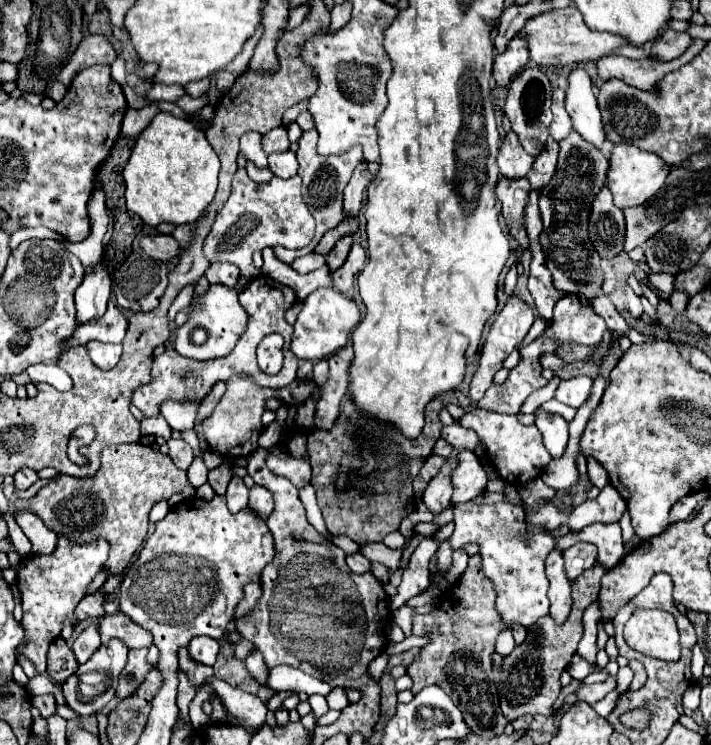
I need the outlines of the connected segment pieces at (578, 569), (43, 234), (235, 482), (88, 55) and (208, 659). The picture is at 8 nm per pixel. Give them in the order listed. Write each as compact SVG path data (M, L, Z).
M578 541L576 545L572 545L570 549L564 551L564 563L566 563L566 573L568 579L576 579L580 577L586 569L590 569L596 561L596 547L592 543L584 543Z
M23 228L10 236L10 248L14 250L18 245L29 239L54 239L57 241L66 241L66 238L48 228Z
M232 477L228 491L226 491L226 499L228 499L228 509L232 513L248 507L248 487L244 485L244 481L240 477Z
M86 35L80 47L76 49L76 53L70 57L68 65L56 77L56 81L68 87L82 69L92 67L92 65L112 65L114 59L116 59L116 49L106 37Z
M194 637L188 643L188 651L194 661L204 663L204 665L214 665L220 651L220 643L212 637Z

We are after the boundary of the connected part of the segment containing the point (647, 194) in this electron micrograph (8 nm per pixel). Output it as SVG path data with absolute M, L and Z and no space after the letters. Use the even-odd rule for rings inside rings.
M614 145L610 155L610 171L608 171L608 189L612 191L614 203L620 209L636 207L650 199L666 181L670 167L656 153L640 151L636 145Z

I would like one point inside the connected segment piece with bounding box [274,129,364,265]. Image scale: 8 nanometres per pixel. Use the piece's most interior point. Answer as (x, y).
(323, 178)

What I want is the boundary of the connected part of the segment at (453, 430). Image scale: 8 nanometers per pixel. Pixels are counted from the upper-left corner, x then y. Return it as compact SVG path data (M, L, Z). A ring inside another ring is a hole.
M458 423L444 427L442 439L446 439L452 447L466 447L466 449L472 449L472 451L476 451L476 447L478 447L478 435L472 429L460 427Z

